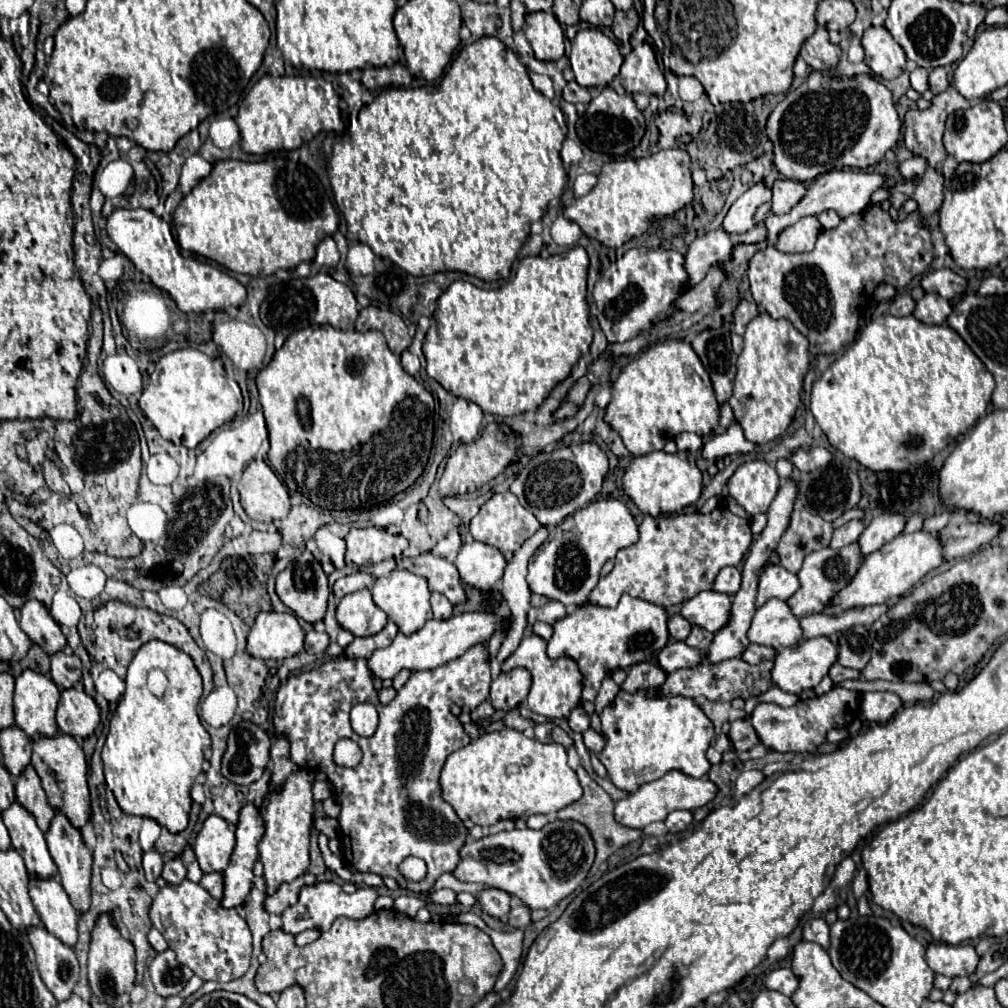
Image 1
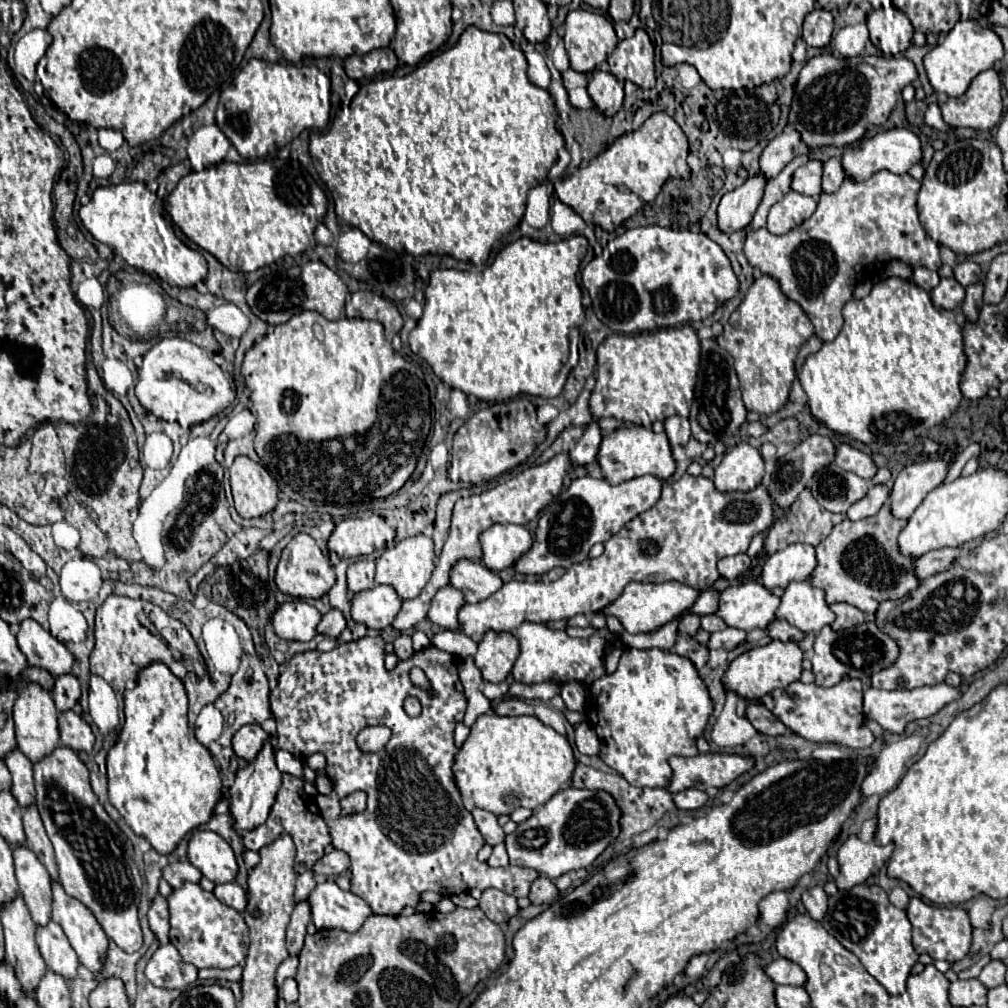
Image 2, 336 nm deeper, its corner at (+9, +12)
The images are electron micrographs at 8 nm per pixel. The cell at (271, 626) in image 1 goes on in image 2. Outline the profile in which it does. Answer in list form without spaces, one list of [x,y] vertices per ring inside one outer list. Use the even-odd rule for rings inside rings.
[[[292,600],[278,606],[272,614],[272,630],[282,640],[308,642],[314,638],[316,624],[320,622],[320,618],[322,614],[308,602]]]

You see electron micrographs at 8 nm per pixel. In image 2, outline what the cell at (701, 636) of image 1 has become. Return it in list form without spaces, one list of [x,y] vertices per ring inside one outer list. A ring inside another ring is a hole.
[[[708,614],[708,616],[702,616],[702,630],[706,632],[718,632],[718,630],[724,630],[726,624],[722,618],[718,618],[716,614]]]

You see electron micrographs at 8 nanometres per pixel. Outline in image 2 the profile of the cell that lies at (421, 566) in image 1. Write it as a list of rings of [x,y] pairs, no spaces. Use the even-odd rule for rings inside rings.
[[[462,558],[450,570],[450,584],[464,594],[466,602],[474,604],[494,594],[502,586],[502,580],[482,562]]]

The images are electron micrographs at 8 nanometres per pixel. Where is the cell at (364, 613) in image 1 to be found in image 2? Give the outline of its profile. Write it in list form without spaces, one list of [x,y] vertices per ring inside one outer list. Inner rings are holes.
[[[378,584],[376,588],[356,592],[352,598],[352,618],[354,622],[366,624],[370,630],[382,630],[392,624],[400,610],[402,600],[392,586]]]

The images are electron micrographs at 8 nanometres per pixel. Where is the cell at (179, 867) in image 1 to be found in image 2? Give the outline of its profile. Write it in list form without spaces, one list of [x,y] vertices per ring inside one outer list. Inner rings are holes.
[[[178,860],[164,868],[164,878],[172,888],[180,888],[184,882],[198,882],[202,878],[202,872],[188,860]]]

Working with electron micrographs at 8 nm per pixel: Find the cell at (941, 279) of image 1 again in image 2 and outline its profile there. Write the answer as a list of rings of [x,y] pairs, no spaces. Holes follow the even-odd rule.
[[[964,260],[964,262],[956,264],[956,268],[954,268],[954,278],[956,278],[964,288],[970,286],[970,284],[974,284],[980,276],[982,276],[982,270],[980,270],[980,266],[978,266],[976,262],[972,262],[972,260]]]

